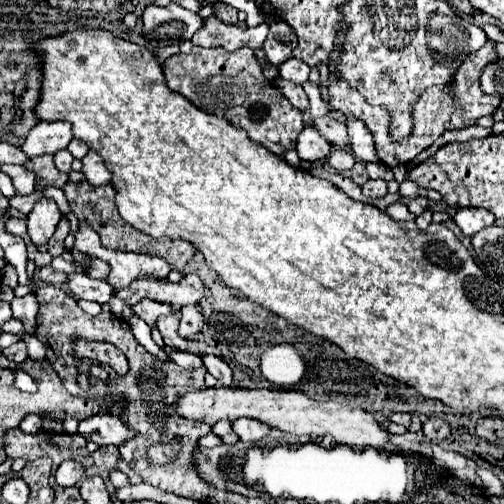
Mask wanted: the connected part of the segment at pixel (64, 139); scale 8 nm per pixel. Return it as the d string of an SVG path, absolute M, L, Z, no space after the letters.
M42 121L38 123L26 137L22 151L28 157L38 157L38 155L46 155L46 153L56 153L60 149L66 149L68 143L72 141L72 129L70 123L66 121Z

